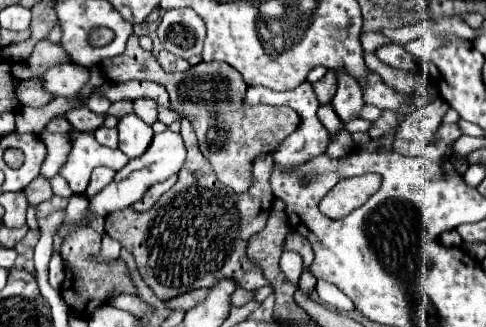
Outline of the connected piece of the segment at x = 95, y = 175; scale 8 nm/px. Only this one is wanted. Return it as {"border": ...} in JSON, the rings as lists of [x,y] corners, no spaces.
{"border":[[[96,168],[94,172],[92,172],[92,180],[90,180],[90,186],[88,186],[88,190],[86,190],[86,198],[90,200],[90,198],[94,198],[104,186],[108,186],[110,182],[112,182],[112,178],[114,178],[114,170],[110,170],[110,168]]]}

